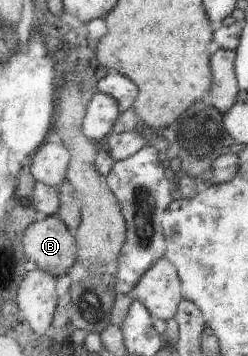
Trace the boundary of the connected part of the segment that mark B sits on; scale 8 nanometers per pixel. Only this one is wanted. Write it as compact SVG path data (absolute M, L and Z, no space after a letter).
M56 215L46 216L41 221L27 225L21 240L24 253L30 260L37 263L38 268L42 268L54 277L61 275L64 279L68 279L69 267L75 263L78 248L75 237L70 234L66 224Z

